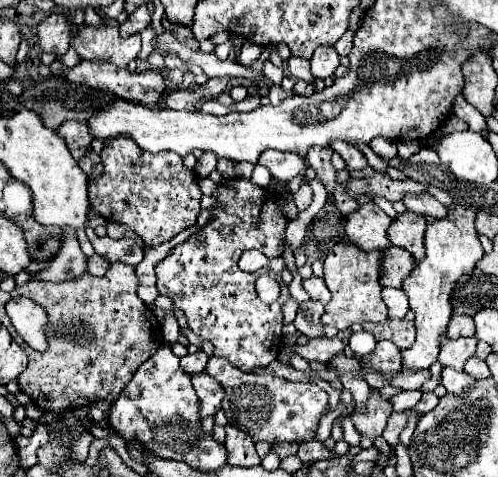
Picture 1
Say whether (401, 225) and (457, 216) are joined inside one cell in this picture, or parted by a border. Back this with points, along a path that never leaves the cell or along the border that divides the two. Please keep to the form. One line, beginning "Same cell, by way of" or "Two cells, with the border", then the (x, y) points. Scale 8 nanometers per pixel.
Two cells, with the border (415, 264), (420, 264), (425, 257), (424, 235), (428, 224)

